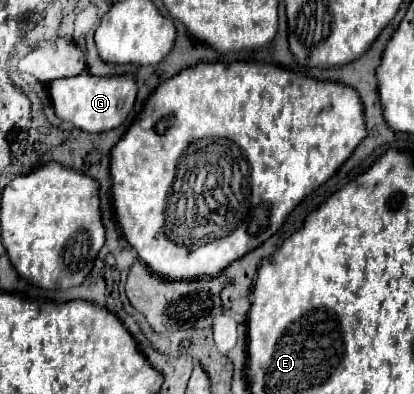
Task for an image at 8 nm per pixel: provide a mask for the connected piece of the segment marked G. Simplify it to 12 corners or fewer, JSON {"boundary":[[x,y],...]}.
{"boundary":[[133,75],[55,79],[55,115],[87,133],[119,127]]}

